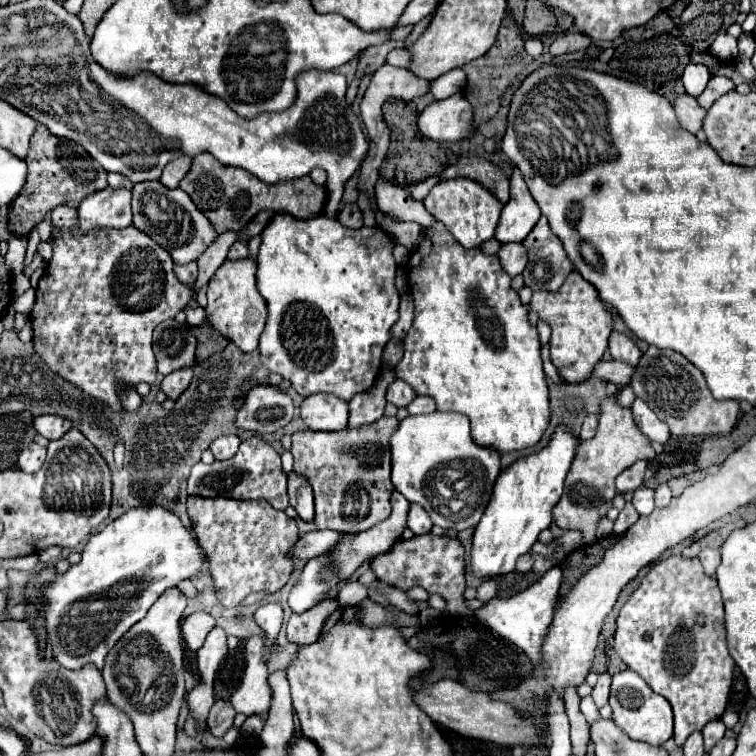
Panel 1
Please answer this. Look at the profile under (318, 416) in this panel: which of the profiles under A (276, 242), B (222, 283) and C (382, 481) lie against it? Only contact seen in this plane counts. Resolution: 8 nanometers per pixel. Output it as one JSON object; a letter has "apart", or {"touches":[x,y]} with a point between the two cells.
{"A":{"touches":[327,393]},"B":"apart","C":{"touches":[324,430]}}

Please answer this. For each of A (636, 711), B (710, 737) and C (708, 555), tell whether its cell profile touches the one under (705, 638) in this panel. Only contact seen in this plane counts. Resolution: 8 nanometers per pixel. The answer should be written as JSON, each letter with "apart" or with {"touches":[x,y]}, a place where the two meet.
{"A":{"touches":[657,694]},"B":{"touches":[709,721]},"C":{"touches":[702,567]}}

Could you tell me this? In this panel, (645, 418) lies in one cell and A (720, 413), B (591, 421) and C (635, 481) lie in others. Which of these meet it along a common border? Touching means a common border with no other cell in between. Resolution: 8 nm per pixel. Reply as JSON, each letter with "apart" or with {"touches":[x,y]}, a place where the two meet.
{"A":{"touches":[655,414]},"B":"apart","C":"apart"}

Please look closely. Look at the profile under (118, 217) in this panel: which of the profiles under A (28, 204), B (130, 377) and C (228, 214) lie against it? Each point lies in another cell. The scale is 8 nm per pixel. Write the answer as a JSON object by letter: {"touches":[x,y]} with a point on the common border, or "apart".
{"A":{"touches":[91,194]},"B":{"touches":[103,228]},"C":"apart"}

